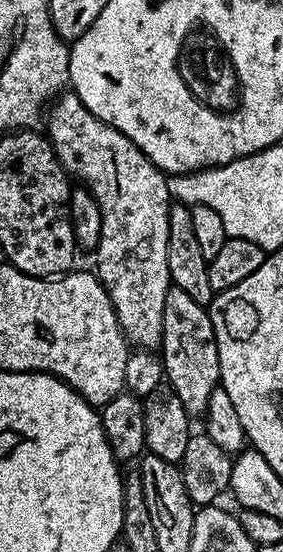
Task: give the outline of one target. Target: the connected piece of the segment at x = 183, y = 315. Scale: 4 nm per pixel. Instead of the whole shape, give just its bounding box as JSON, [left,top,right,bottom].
[160,285,220,416]

